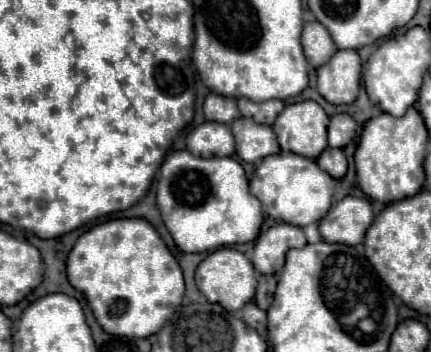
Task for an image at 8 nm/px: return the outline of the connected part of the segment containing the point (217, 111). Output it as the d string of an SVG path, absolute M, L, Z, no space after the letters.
M209 93L205 97L205 119L207 121L219 121L219 123L231 123L233 119L237 119L241 113L237 109L237 101L217 95L217 93Z

